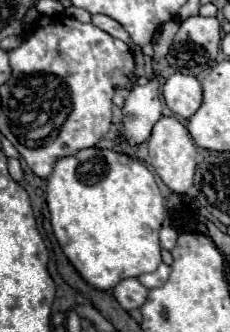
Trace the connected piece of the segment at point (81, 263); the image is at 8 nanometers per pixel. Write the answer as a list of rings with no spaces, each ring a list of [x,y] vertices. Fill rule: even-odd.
[[[82,149],[78,155],[58,159],[46,185],[46,203],[50,209],[50,223],[58,245],[62,247],[74,269],[96,289],[108,291],[122,279],[152,273],[160,263],[158,231],[164,221],[164,197],[156,185],[154,175],[136,159],[110,149]]]

